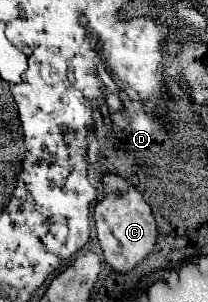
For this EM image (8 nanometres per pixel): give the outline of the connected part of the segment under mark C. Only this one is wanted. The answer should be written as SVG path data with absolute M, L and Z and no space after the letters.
M103 174L103 200L95 206L95 228L97 238L103 248L105 262L117 272L129 272L135 268L155 246L157 240L157 226L151 214L149 204L143 200L139 190L129 184L125 178L117 174Z

